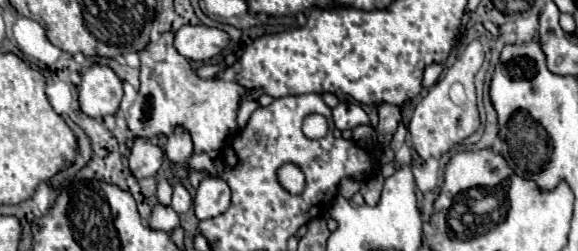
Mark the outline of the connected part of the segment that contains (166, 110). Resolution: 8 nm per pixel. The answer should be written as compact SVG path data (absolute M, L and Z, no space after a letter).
M166 32L160 36L158 42L154 42L150 48L146 48L144 52L140 52L140 60L142 60L142 68L140 68L140 90L138 96L134 100L134 104L128 108L128 130L132 132L134 138L148 138L148 140L158 140L160 136L170 136L174 132L176 126L182 126L194 144L194 154L200 152L212 152L212 150L222 150L238 132L238 124L236 124L236 114L238 114L238 106L240 100L246 96L246 88L240 86L234 80L226 80L226 78L200 78L196 74L196 70L190 66L188 58L184 58L182 54L178 54L178 50L172 46L174 34Z

